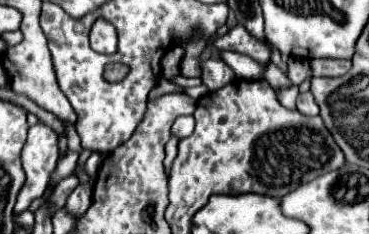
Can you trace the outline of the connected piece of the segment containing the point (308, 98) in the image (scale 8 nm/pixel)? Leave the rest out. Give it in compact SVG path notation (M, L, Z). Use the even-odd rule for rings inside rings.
M309 91L297 97L297 111L301 111L303 115L319 115L319 107Z

